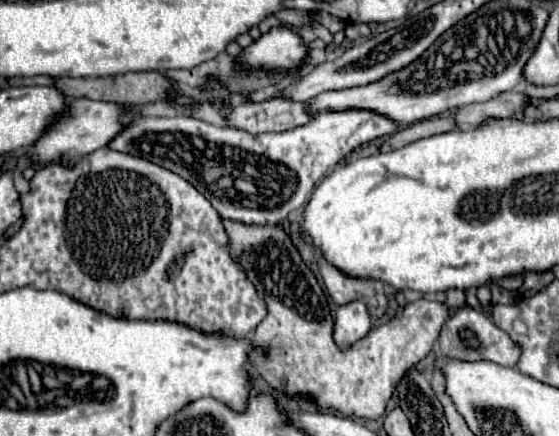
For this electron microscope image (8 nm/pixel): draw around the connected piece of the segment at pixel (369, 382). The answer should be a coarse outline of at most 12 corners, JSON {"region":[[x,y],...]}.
{"region":[[227,218],[267,304],[249,360],[273,388],[377,420],[449,316],[419,298],[339,348],[281,224]]}

